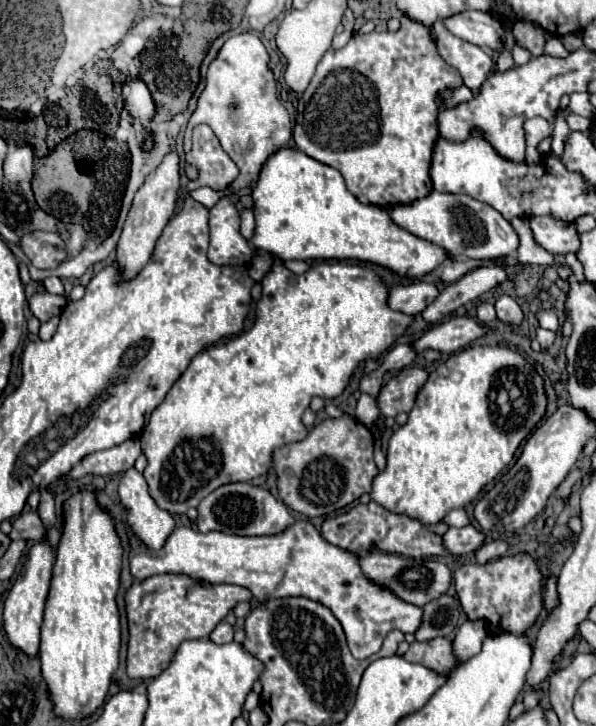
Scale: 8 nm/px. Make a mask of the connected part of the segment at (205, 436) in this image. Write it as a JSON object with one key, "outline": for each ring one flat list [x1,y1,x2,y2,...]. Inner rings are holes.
{"outline":[[273,256,271,270,263,276,261,284,263,296,257,304,253,328,235,340,199,352,173,384,171,392,167,392,159,408,155,408,141,434,141,450,149,460,143,476,151,498,173,516,197,508,207,494,223,484,247,482,267,474,273,466,275,448,299,442,307,436,301,416,305,408,309,408,311,398,339,396,359,362,385,352,413,320,411,316,389,310,387,286,373,270,357,264,321,262,297,278,285,268,279,256]]}

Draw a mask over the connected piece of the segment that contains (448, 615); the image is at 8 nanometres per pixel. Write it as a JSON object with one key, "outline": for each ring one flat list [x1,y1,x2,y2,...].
{"outline":[[449,594,437,600,431,600,429,604,423,606,423,610,425,610,423,624,415,632,417,642,427,642,437,636,449,636,457,628,461,608,459,608,459,602]]}

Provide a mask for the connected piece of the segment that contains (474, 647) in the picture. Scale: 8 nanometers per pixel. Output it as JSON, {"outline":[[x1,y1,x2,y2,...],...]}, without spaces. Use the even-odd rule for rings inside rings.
{"outline":[[475,620,475,622,465,622,463,626,459,626,457,636,453,640,453,650,459,662,467,662,469,658,473,658,479,650,483,640,487,638,487,624,483,620]]}

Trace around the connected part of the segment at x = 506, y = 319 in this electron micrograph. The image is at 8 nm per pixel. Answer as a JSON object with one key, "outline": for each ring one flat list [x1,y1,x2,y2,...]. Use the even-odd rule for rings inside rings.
{"outline":[[499,296,497,302,495,302,495,310,497,310,497,320,503,322,503,324,519,326,521,320,523,320,523,310,509,296]]}

